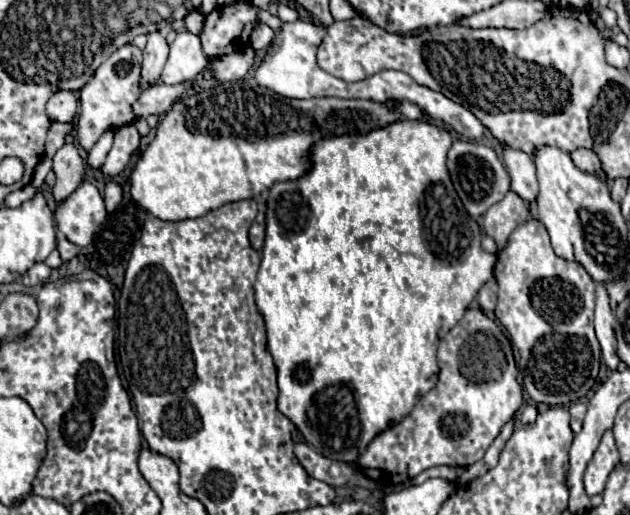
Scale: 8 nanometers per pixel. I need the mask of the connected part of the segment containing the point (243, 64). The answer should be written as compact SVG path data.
M248 46L248 48L236 50L232 54L212 58L210 68L214 72L216 82L236 82L236 80L242 80L246 76L246 72L252 68L254 60L256 60L256 54Z

